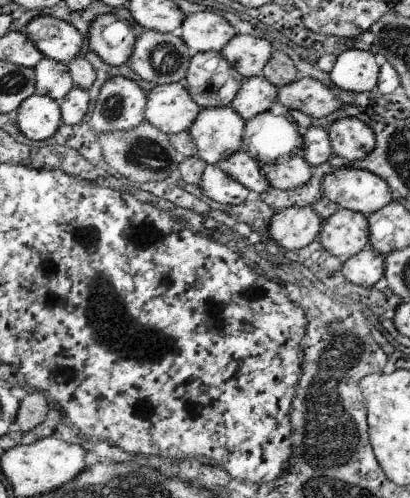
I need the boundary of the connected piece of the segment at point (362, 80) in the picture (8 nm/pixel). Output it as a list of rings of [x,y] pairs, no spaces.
[[[348,49],[337,56],[329,77],[332,87],[366,93],[377,86],[379,67],[371,51]]]

